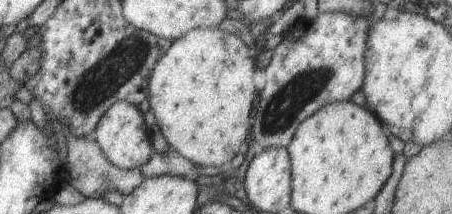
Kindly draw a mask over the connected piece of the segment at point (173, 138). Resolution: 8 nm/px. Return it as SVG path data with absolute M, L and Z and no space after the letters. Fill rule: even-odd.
M193 28L184 36L173 40L170 48L154 64L147 84L149 108L170 148L200 167L216 168L232 160L248 136L248 118L255 93L252 82L254 64L253 50L238 36L217 28Z

